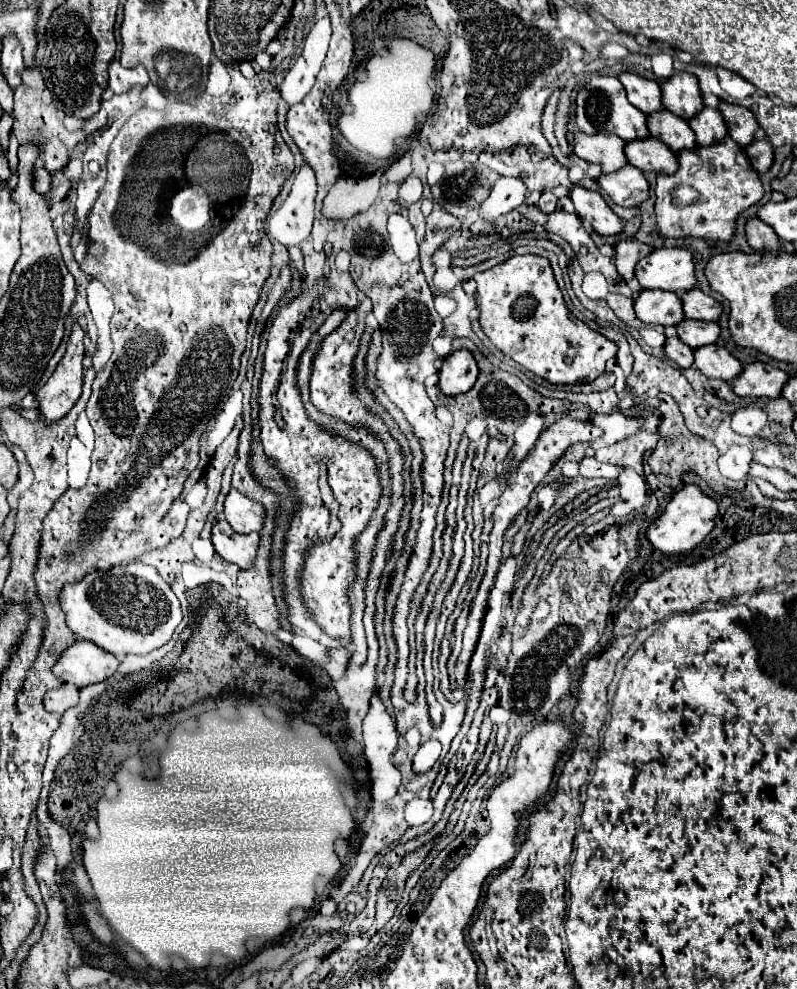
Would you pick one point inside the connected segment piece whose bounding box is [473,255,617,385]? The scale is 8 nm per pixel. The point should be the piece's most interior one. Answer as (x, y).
(522, 310)

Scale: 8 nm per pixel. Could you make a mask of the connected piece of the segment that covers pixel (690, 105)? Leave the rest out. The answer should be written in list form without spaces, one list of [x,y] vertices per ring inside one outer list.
[[[675,73],[661,83],[661,91],[665,109],[685,121],[695,117],[695,113],[705,107],[697,77],[691,73]]]

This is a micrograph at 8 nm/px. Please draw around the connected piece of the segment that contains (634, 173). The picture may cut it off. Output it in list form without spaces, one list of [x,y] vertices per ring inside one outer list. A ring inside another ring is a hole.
[[[625,165],[617,173],[601,175],[597,179],[601,189],[621,207],[639,207],[649,199],[649,183],[639,169],[633,165]]]

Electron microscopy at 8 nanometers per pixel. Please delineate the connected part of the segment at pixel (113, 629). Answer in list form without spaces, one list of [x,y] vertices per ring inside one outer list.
[[[129,563],[107,571],[93,571],[85,579],[65,585],[61,591],[61,607],[67,615],[69,629],[87,641],[111,651],[115,657],[129,653],[147,655],[173,637],[183,619],[181,605],[169,583],[155,567],[145,563]]]

